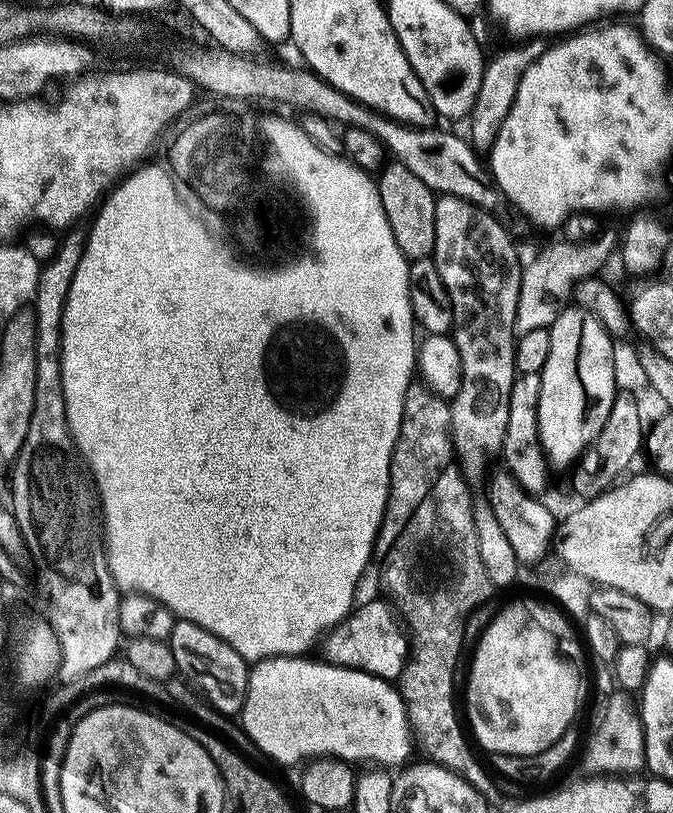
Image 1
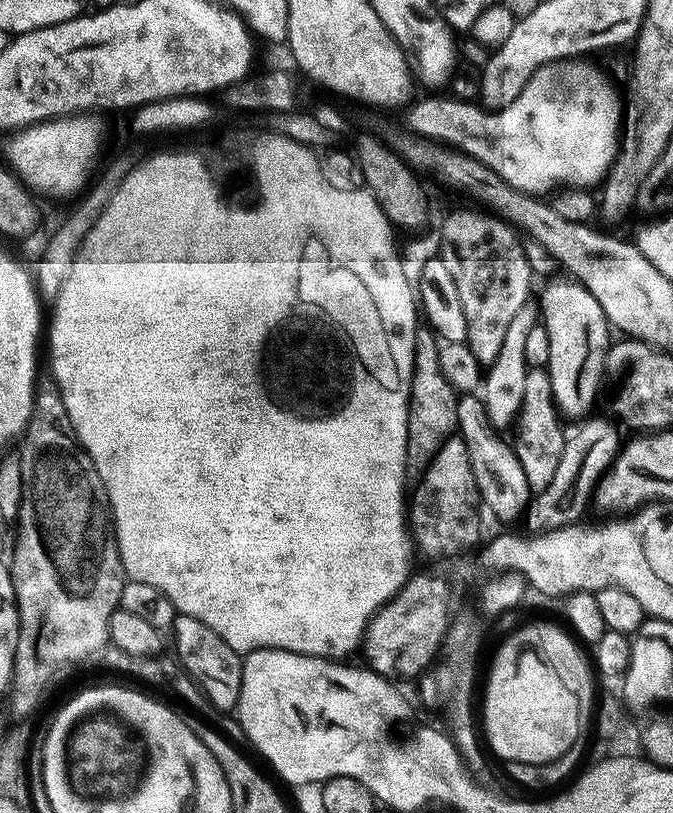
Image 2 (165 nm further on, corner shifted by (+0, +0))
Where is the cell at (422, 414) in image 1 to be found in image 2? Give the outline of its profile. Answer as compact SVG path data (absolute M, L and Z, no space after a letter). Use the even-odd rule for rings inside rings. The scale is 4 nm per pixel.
M427 326L416 329L414 338L414 366L412 393L408 395L408 458L413 465L427 465L434 453L456 429L456 401L458 392L446 382L442 365L438 362L441 341Z

